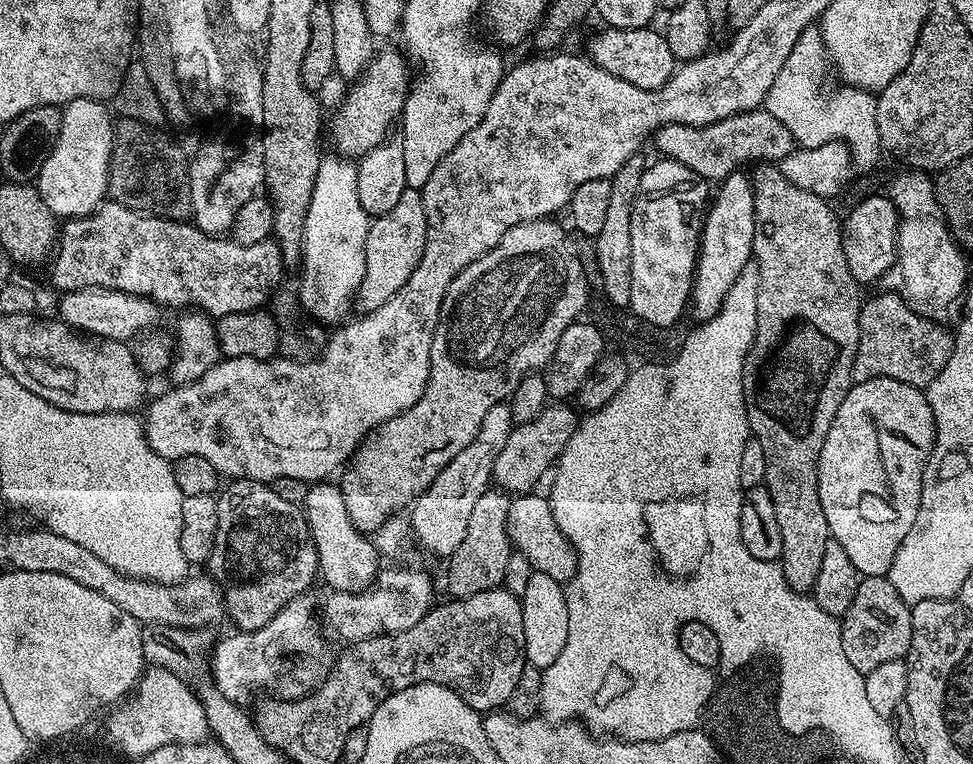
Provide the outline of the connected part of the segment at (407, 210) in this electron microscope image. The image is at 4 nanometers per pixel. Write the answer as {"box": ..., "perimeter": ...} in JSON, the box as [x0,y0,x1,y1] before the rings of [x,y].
{"box":[354,188,428,314],"perimeter":[[[407,188],[398,198],[397,204],[386,210],[386,214],[375,217],[368,225],[364,253],[366,268],[362,274],[362,282],[356,287],[354,304],[361,313],[367,314],[378,310],[382,302],[386,302],[402,286],[406,286],[406,278],[414,274],[418,262],[422,262],[422,254],[426,250],[428,223],[426,222],[426,206],[420,197],[421,189]]]}

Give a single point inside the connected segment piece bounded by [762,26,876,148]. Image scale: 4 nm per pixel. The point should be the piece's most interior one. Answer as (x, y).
(822, 117)

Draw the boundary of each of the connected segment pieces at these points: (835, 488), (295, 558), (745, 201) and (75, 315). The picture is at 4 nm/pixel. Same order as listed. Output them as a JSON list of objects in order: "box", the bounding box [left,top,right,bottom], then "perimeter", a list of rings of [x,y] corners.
[{"box":[818,378,935,577],"perimeter":[[[870,378],[861,384],[853,383],[846,398],[842,398],[842,406],[838,406],[834,422],[830,422],[830,434],[826,434],[826,442],[822,442],[818,498],[822,498],[831,539],[837,540],[842,550],[846,550],[861,577],[887,576],[894,554],[898,554],[898,546],[902,546],[902,538],[910,534],[910,526],[914,526],[920,509],[922,474],[935,441],[934,414],[928,397],[906,382]]]},{"box":[206,479,320,632],"perimeter":[[[233,479],[229,484],[216,502],[218,538],[207,562],[220,566],[206,568],[223,591],[227,619],[232,619],[237,629],[253,632],[311,586],[320,563],[301,505],[278,498],[262,480]]]},{"box":[690,170,754,322],"perimeter":[[[737,170],[719,181],[717,190],[710,200],[710,207],[702,221],[700,234],[700,250],[696,261],[696,271],[692,282],[690,312],[703,322],[720,313],[726,294],[730,294],[730,286],[738,282],[738,274],[742,274],[742,266],[752,259],[752,243],[754,242],[754,189],[751,179]]]},{"box":[59,288,158,341],"perimeter":[[[76,288],[73,292],[63,293],[59,298],[61,299],[59,319],[69,328],[105,340],[135,341],[152,328],[150,326],[155,322],[158,311],[156,301],[147,296],[135,296],[109,288]]]}]

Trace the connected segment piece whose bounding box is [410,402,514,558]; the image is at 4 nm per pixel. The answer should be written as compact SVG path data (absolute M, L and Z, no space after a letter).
M507 403L490 406L486 418L482 418L482 426L478 426L478 434L474 434L474 442L470 442L462 454L455 456L440 471L438 478L434 478L430 487L416 497L410 508L410 532L426 551L447 558L454 554L454 550L458 550L478 498L489 491L494 458L502 446L506 446L506 438L512 433L513 427L512 409Z

